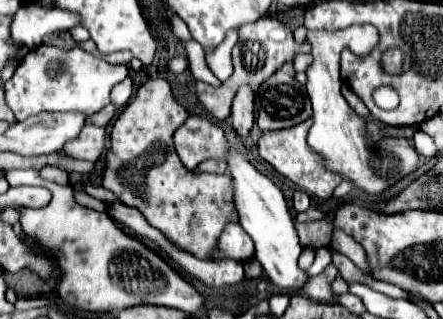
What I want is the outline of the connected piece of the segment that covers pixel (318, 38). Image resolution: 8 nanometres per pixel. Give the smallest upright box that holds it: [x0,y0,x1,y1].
[306,24,420,194]

